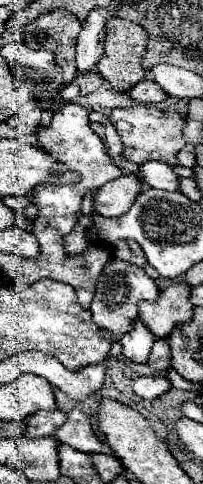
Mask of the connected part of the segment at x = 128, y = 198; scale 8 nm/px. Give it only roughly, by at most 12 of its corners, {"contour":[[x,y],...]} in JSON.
{"contour":[[136,174],[110,180],[98,190],[94,210],[122,216],[142,180]]}

